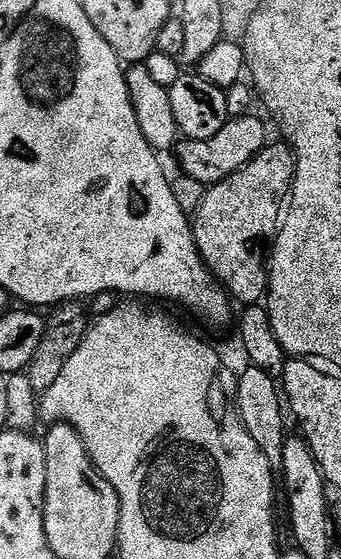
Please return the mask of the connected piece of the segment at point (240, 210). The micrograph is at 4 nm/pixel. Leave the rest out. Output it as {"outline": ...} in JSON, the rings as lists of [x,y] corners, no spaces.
{"outline":[[[283,140],[274,142],[265,145],[264,151],[238,173],[207,187],[202,208],[191,219],[192,235],[202,260],[240,304],[265,301],[272,244],[286,213],[296,175],[296,154],[291,146]]]}

